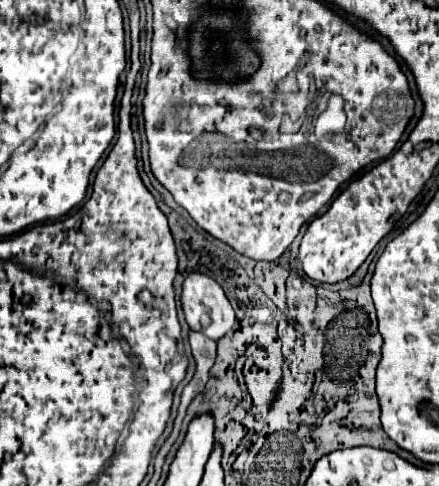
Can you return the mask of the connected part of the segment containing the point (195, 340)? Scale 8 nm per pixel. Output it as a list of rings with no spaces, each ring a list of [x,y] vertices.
[[[189,331],[189,345],[191,345],[191,351],[193,351],[193,359],[195,359],[195,375],[191,379],[189,385],[185,385],[183,393],[181,393],[181,405],[179,405],[179,415],[177,415],[177,421],[175,421],[175,429],[171,433],[171,441],[175,441],[177,437],[177,427],[187,411],[187,405],[191,403],[191,399],[203,391],[203,385],[207,383],[207,377],[209,377],[209,369],[211,365],[215,363],[215,341],[205,337],[203,333],[197,333],[197,331]]]

